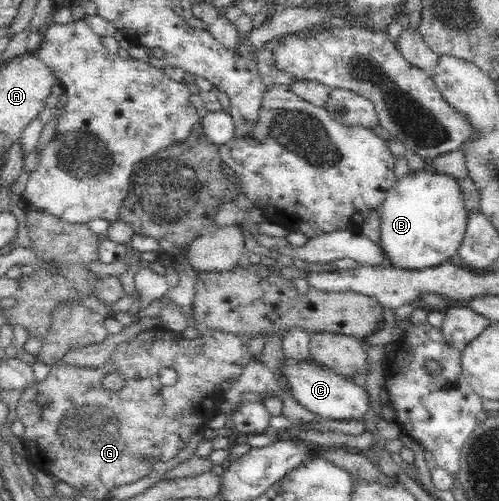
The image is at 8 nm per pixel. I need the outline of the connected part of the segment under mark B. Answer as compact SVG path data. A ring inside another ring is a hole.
M427 163L419 172L411 171L407 176L396 179L377 210L380 215L380 240L377 243L383 249L385 267L423 270L441 265L458 253L467 226L467 209L461 199L459 183L454 176L437 172Z

